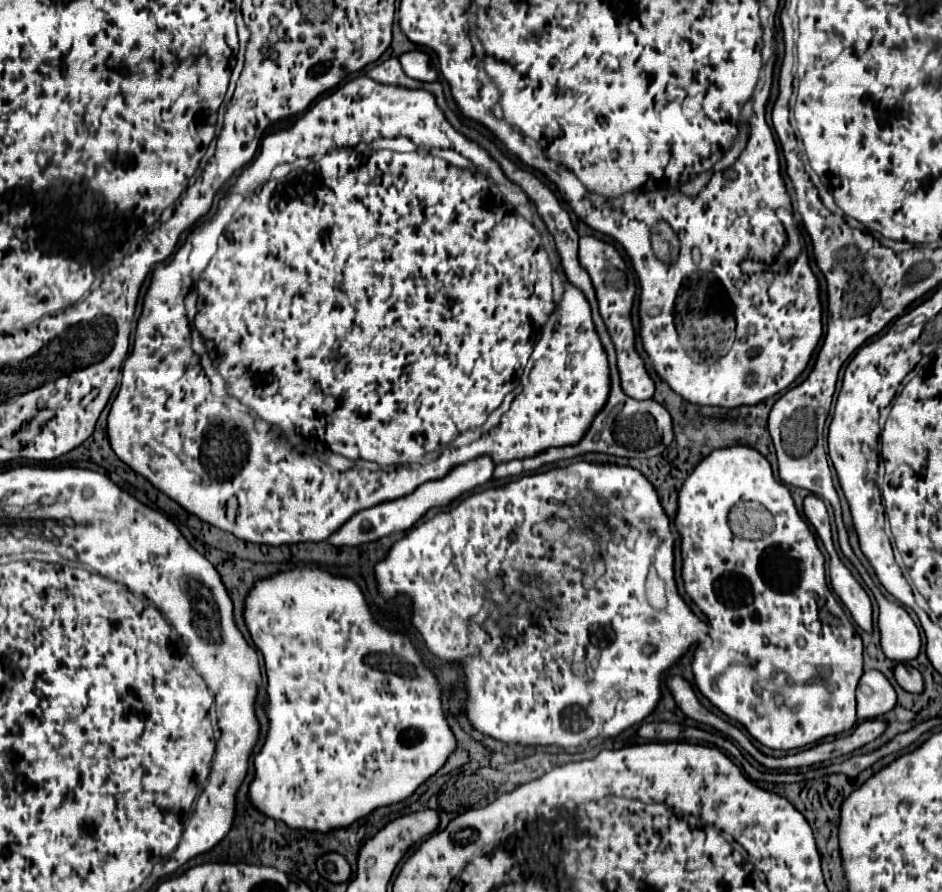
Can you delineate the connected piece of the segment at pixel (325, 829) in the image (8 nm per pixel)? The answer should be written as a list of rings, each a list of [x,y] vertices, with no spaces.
[[[293,567],[293,570],[276,572],[268,578],[260,578],[254,582],[254,586],[250,588],[250,592],[244,600],[242,616],[244,616],[246,628],[256,644],[256,648],[264,654],[266,676],[268,676],[266,704],[264,704],[266,716],[268,716],[268,732],[266,732],[266,740],[264,740],[260,752],[254,756],[256,772],[254,772],[254,780],[248,786],[248,798],[260,814],[272,818],[272,820],[280,820],[292,830],[308,830],[308,832],[328,834],[338,828],[348,828],[356,820],[372,814],[376,808],[392,806],[392,804],[398,804],[398,802],[404,802],[406,798],[410,798],[418,790],[418,786],[422,786],[430,776],[434,776],[448,762],[448,758],[456,752],[458,742],[456,742],[454,732],[450,730],[450,724],[448,724],[444,708],[442,708],[442,686],[440,686],[438,678],[424,664],[424,658],[418,654],[418,650],[414,648],[412,640],[406,634],[390,630],[374,618],[374,614],[364,598],[364,592],[352,578],[330,574],[320,568]]]

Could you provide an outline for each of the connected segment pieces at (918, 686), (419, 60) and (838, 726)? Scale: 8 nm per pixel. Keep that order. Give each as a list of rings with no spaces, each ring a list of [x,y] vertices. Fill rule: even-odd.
[[[898,664],[894,668],[894,676],[896,676],[896,682],[906,690],[906,692],[918,692],[922,694],[924,692],[924,680],[922,680],[922,674],[920,670],[908,666],[908,664]]]
[[[412,50],[400,56],[402,68],[410,78],[422,80],[422,82],[434,82],[438,78],[436,68],[432,66],[432,58],[430,54],[426,54],[424,50]]]
[[[726,446],[726,448],[714,450],[684,480],[684,484],[682,484],[680,492],[678,492],[678,512],[676,512],[676,520],[674,522],[676,522],[676,530],[680,534],[684,592],[706,614],[706,618],[710,620],[710,628],[712,628],[710,642],[698,644],[698,648],[694,650],[694,656],[692,656],[692,674],[694,674],[694,682],[696,682],[700,694],[704,698],[708,698],[710,704],[716,706],[730,720],[740,722],[750,732],[752,738],[756,738],[760,744],[764,744],[764,746],[768,746],[772,750],[786,750],[786,752],[788,750],[800,750],[800,748],[816,744],[818,740],[822,740],[826,736],[838,736],[842,732],[848,732],[856,724],[854,690],[858,686],[860,676],[864,674],[864,656],[862,656],[864,646],[862,646],[862,638],[858,636],[856,628],[848,620],[842,604],[836,600],[836,596],[828,588],[828,582],[826,582],[826,558],[824,558],[824,554],[818,548],[816,536],[808,528],[804,518],[800,516],[788,486],[774,478],[770,462],[758,450],[754,450],[750,446]],[[740,500],[762,502],[762,506],[766,506],[772,512],[772,516],[776,520],[776,528],[774,528],[774,532],[770,536],[766,536],[762,540],[754,540],[754,542],[744,542],[744,540],[740,542],[740,538],[736,538],[732,534],[730,526],[726,526],[726,514]]]

